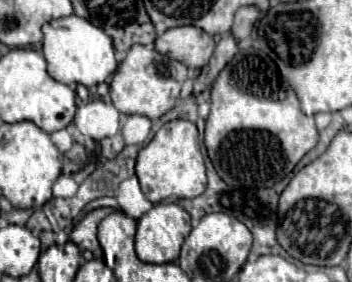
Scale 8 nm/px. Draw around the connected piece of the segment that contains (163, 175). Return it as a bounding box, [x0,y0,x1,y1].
[135,119,207,203]

